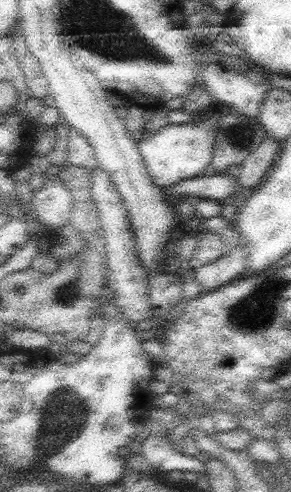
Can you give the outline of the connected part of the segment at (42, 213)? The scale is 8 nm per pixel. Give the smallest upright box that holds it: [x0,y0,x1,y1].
[31,165,73,229]

